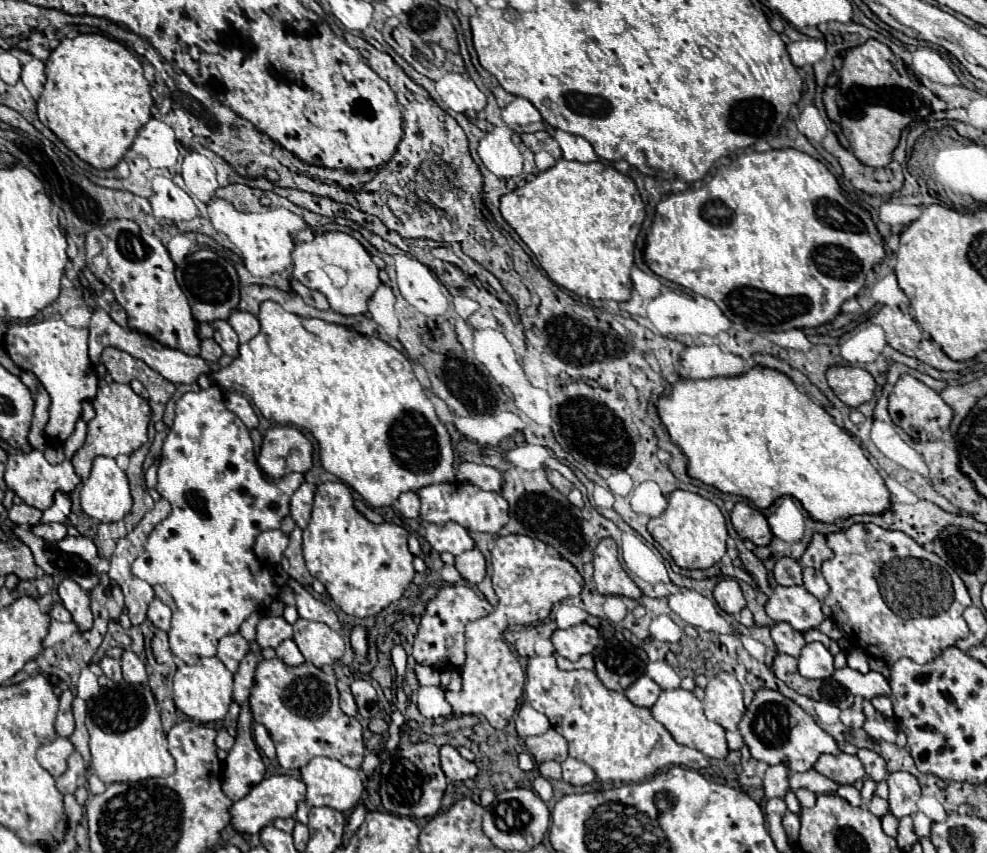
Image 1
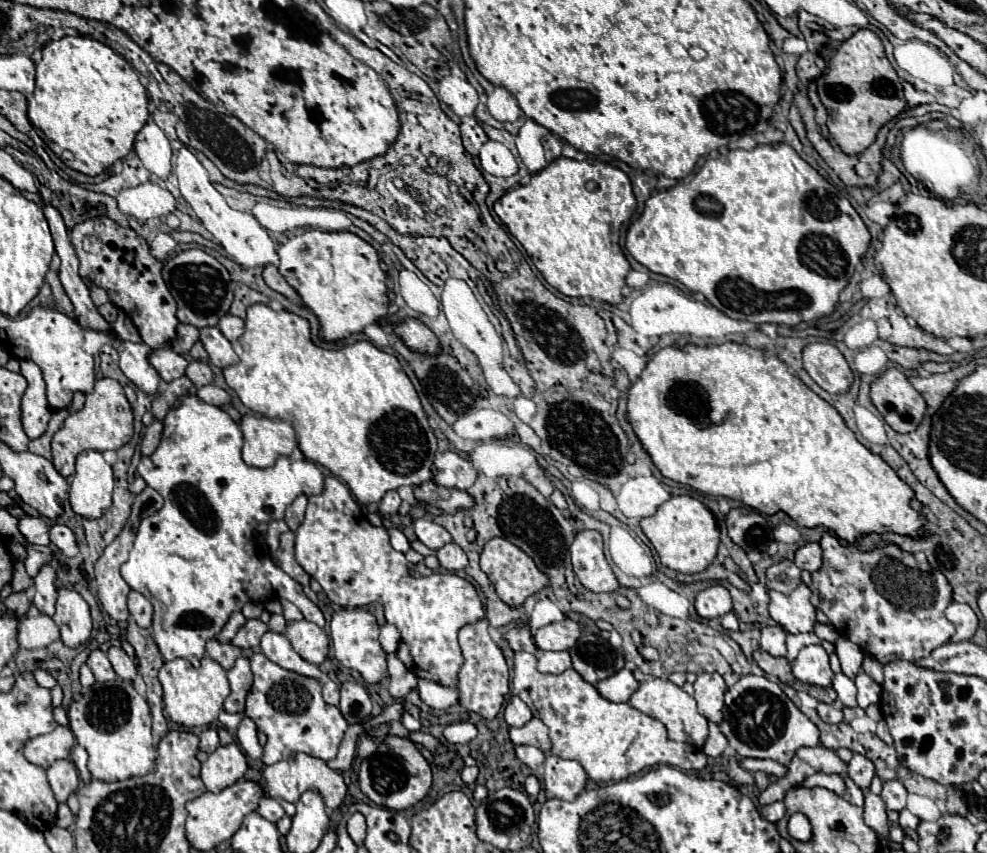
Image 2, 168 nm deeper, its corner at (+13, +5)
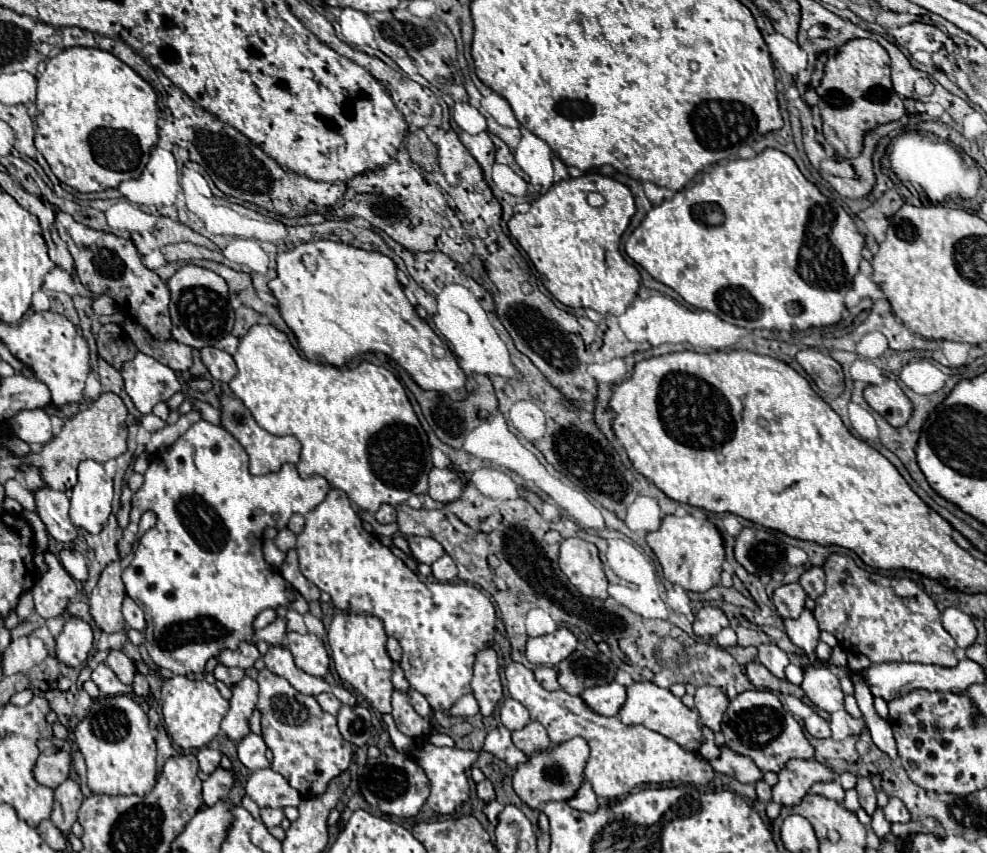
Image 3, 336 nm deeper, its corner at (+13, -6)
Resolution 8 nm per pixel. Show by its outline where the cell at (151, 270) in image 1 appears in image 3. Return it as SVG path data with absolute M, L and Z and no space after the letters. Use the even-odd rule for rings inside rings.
M56 210L54 226L60 234L60 238L66 242L68 252L74 258L74 268L80 278L80 282L92 292L92 294L108 294L118 304L118 310L126 316L132 316L138 324L142 324L154 338L164 334L166 340L170 340L170 314L168 314L168 302L170 292L164 280L156 276L152 270L148 270L142 264L142 256L138 254L136 246L126 240L118 238L108 232L90 230L88 226L82 226L74 222L74 218L62 210Z

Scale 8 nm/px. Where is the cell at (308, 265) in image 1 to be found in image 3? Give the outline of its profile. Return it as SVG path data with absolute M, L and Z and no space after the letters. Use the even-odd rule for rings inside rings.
M312 240L306 242L294 250L280 252L278 258L278 276L268 282L270 292L278 300L276 308L286 322L286 326L294 332L300 350L310 362L322 362L332 366L344 366L348 360L352 360L358 354L364 352L382 352L394 362L398 362L412 380L422 390L434 390L440 394L446 394L448 398L462 400L466 398L466 380L468 376L458 366L456 356L450 352L436 332L428 326L426 320L422 320L416 312L416 308L410 304L410 300L404 296L404 288L398 280L398 268L392 262L392 258L380 254L380 252L366 252L342 242L332 240ZM310 254L316 260L316 270L306 270L302 258Z

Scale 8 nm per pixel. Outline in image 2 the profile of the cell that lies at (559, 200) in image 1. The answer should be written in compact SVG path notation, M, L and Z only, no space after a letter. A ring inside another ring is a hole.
M568 157L554 159L546 169L534 173L528 185L508 189L494 203L494 211L500 217L500 221L522 243L526 253L532 257L536 269L554 289L568 297L592 297L610 305L622 301L624 279L630 271L630 263L626 261L618 241L622 223L632 217L634 209L636 199L632 195L630 179L624 171L608 163L600 163L598 159L576 161Z

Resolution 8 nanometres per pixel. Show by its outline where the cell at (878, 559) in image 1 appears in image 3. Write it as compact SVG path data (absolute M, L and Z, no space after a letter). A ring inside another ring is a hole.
M830 554L826 564L826 592L816 600L814 618L820 630L834 634L840 646L852 654L864 654L874 664L880 662L920 662L920 664L938 664L954 668L958 658L954 656L956 642L944 630L940 622L940 610L936 608L934 600L910 578L888 578L876 572L868 572L860 568L850 556Z

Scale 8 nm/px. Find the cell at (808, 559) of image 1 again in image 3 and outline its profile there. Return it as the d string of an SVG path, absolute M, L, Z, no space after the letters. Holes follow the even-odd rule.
M816 566L804 570L804 574L800 576L800 586L804 588L806 596L816 600L818 596L824 594L824 570Z

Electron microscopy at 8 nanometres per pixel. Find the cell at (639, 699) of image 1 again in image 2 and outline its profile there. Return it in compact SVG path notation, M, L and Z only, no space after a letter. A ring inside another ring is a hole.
M624 667L622 671L614 673L612 677L604 679L604 681L598 681L598 683L596 683L596 689L600 691L602 697L606 697L606 699L610 699L610 701L614 701L614 703L624 703L624 701L628 701L628 699L634 695L634 691L638 689L638 681L634 679L632 671Z

